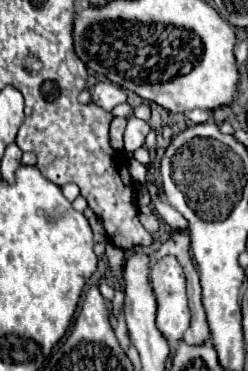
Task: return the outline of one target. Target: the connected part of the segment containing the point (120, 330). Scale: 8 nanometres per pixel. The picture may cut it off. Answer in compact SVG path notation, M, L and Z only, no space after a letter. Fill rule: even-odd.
M123 310L118 315L117 321L118 321L118 325L115 328L115 334L122 349L125 352L127 352L131 342L128 336L128 331L127 331L127 326L126 326Z

